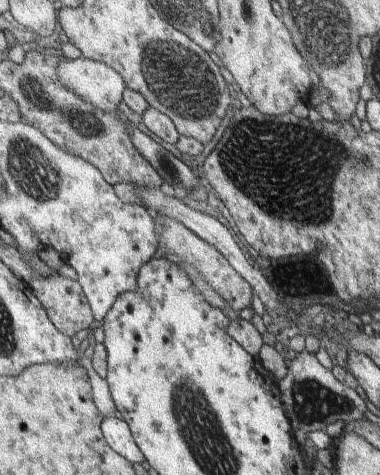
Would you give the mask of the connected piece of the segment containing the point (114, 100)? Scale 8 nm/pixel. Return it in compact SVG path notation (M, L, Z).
M85 56L76 59L63 58L59 64L59 76L61 76L61 82L69 90L79 94L89 104L107 113L117 114L119 112L118 107L123 100L123 90L127 88L127 85L124 76L115 67Z

